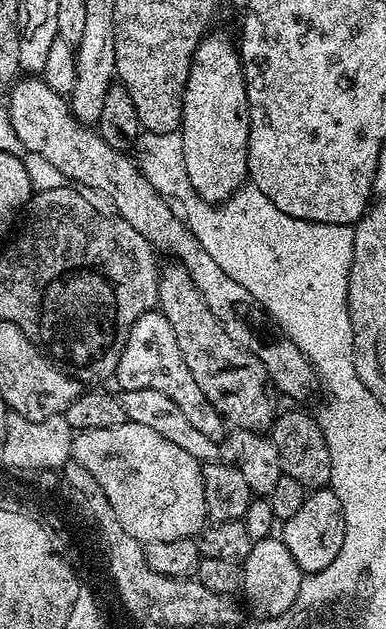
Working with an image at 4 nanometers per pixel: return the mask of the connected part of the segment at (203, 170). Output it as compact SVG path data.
M217 30L211 31L203 38L199 44L194 61L190 67L190 74L188 82L186 83L186 90L184 98L182 99L182 122L180 125L180 135L182 138L182 149L184 150L184 170L188 170L188 180L192 182L192 186L196 190L196 194L202 200L207 200L209 204L220 204L224 200L229 200L230 195L237 188L241 188L243 184L247 183L248 173L246 170L246 163L248 162L248 134L250 133L250 103L248 102L248 90L246 89L246 75L242 69L242 58L240 55L240 48L237 43L234 44L222 32Z

